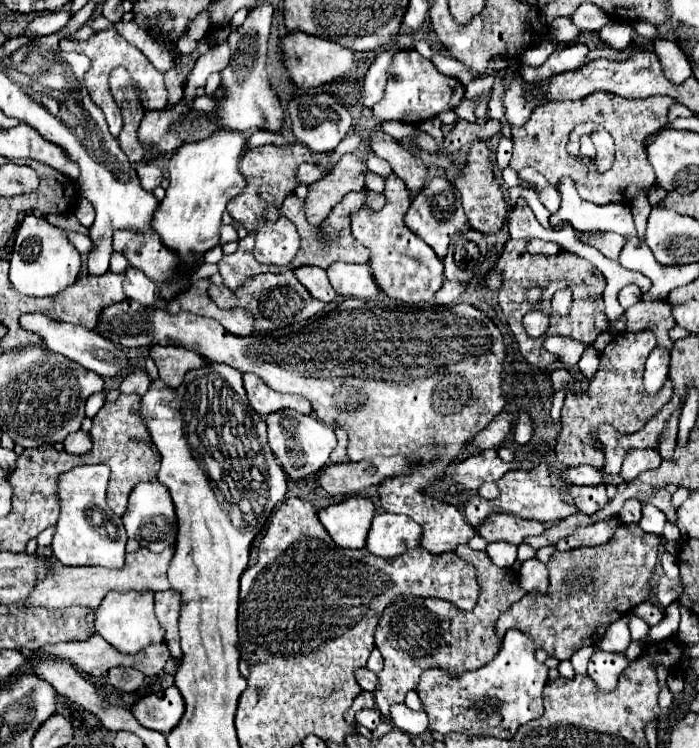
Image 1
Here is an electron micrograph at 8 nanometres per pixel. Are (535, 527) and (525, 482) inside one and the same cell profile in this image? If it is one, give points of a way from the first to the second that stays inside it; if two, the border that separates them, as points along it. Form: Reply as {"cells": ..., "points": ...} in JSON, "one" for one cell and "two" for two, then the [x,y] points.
{"cells":"two","points":[[475,529],[480,528],[484,524],[485,519],[488,519],[495,513],[502,512],[544,523]]}

